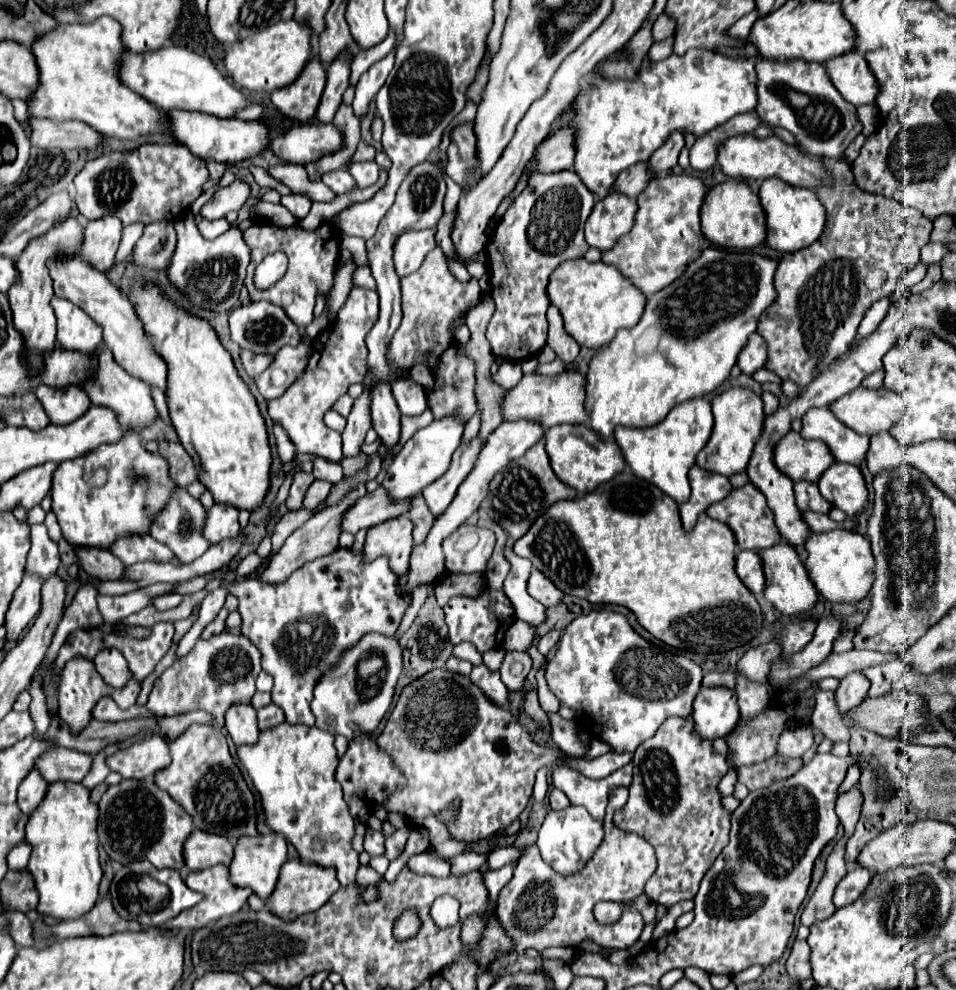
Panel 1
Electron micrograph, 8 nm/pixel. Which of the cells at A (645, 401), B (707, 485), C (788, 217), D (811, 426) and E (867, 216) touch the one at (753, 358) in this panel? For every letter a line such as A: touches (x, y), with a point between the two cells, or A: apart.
A: touches (744, 346)
B: apart
C: apart
D: apart
E: touches (766, 346)

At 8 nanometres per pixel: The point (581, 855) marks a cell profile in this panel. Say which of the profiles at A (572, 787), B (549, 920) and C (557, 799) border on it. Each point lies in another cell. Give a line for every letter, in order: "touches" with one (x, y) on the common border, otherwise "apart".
A: touches (586, 811)
B: touches (582, 866)
C: touches (560, 809)

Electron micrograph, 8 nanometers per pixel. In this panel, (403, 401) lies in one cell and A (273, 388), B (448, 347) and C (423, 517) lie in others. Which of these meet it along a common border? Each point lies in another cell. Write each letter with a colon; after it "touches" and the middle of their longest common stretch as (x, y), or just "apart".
A: apart
B: touches (420, 385)
C: apart

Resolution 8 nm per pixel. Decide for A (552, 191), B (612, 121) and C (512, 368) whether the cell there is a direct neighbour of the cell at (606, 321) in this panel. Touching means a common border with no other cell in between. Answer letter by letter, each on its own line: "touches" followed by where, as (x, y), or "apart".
A: touches (552, 272)
B: apart
C: apart

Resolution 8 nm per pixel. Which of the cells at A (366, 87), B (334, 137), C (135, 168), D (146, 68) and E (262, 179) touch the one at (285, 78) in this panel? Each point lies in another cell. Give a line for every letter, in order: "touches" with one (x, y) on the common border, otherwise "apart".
A: apart
B: apart
C: apart
D: touches (236, 84)
E: apart

